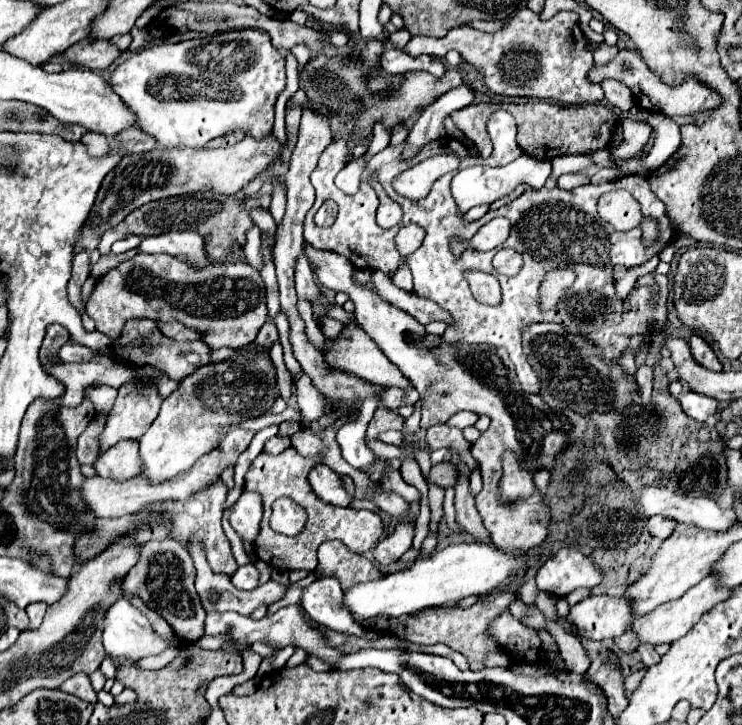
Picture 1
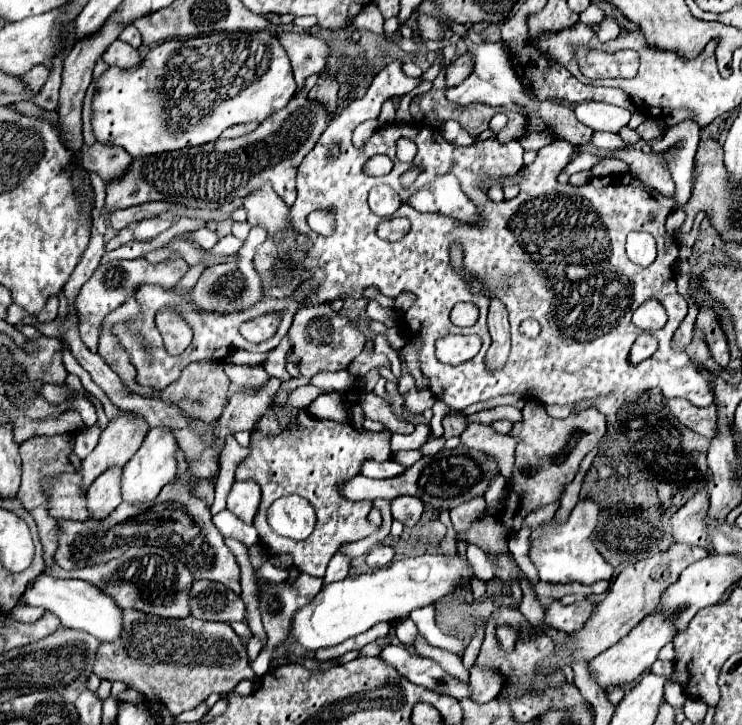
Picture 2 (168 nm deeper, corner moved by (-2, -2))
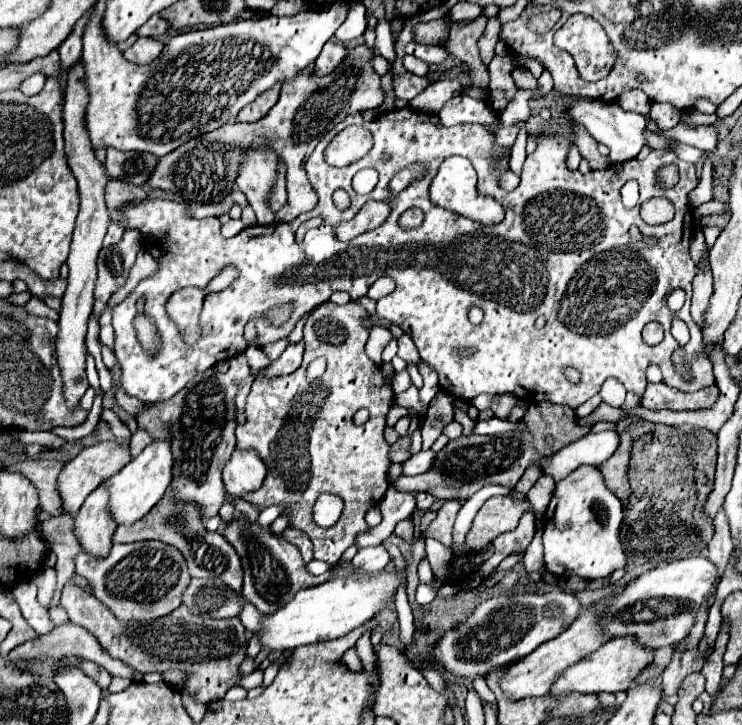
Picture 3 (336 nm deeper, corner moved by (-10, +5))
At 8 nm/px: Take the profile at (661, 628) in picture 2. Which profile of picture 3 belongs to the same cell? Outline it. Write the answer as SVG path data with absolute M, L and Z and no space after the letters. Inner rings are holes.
M633 637L611 639L609 643L605 643L603 647L599 647L591 655L587 655L583 661L567 667L567 671L563 671L563 675L559 675L559 679L555 679L555 683L551 685L549 695L553 695L557 699L563 699L569 693L595 695L595 693L601 693L601 691L607 691L607 693L627 691L631 681L653 661L653 655L655 655L655 651L639 647Z

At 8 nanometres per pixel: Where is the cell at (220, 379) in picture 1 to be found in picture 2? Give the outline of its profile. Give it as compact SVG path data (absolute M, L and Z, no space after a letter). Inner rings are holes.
M161 426L161 428L151 428L149 434L145 436L141 448L135 452L135 456L125 464L125 472L123 472L123 480L121 480L121 492L123 492L123 500L125 502L147 502L147 500L153 500L161 488L165 484L169 484L175 474L177 474L177 458L175 458L175 452L177 452L179 444L177 444L177 438L175 434Z

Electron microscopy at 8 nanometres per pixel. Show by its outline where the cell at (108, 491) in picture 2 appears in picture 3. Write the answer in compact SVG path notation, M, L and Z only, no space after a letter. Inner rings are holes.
M101 485L81 505L73 523L73 533L87 555L101 559L113 547L111 539L115 527L111 513L107 513L107 489Z

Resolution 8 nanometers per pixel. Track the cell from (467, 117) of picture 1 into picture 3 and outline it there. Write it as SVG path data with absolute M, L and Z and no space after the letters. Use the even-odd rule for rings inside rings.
M479 15L469 23L451 23L447 39L447 51L468 66L471 81L477 87L489 85L487 67L483 65L477 51L477 39L481 37L485 23L487 23L485 15Z

